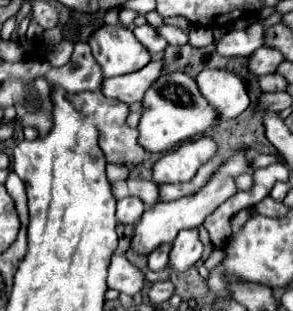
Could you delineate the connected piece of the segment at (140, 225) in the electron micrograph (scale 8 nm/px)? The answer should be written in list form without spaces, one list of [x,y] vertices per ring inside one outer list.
[[[235,152],[231,158],[227,158],[221,168],[213,174],[213,178],[209,180],[209,184],[205,184],[199,192],[191,194],[191,196],[183,196],[179,200],[173,200],[173,202],[159,202],[151,208],[147,208],[141,216],[141,220],[135,224],[133,228],[133,236],[131,236],[131,250],[137,254],[137,256],[147,256],[151,250],[159,248],[161,244],[165,242],[173,242],[177,232],[181,230],[191,230],[191,228],[197,228],[203,224],[203,220],[219,206],[223,204],[223,200],[227,200],[231,194],[237,192],[235,188],[235,176],[243,174],[243,172],[249,172],[249,160],[243,152]]]

